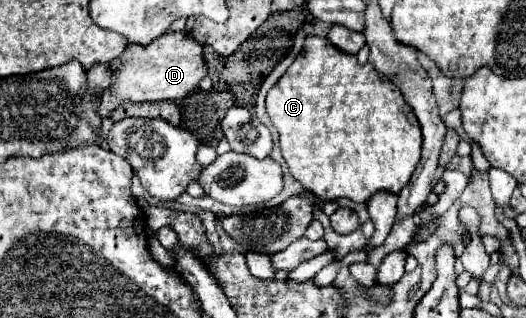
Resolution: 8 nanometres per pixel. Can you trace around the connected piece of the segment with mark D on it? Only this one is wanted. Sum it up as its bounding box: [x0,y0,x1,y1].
[106,31,206,107]

